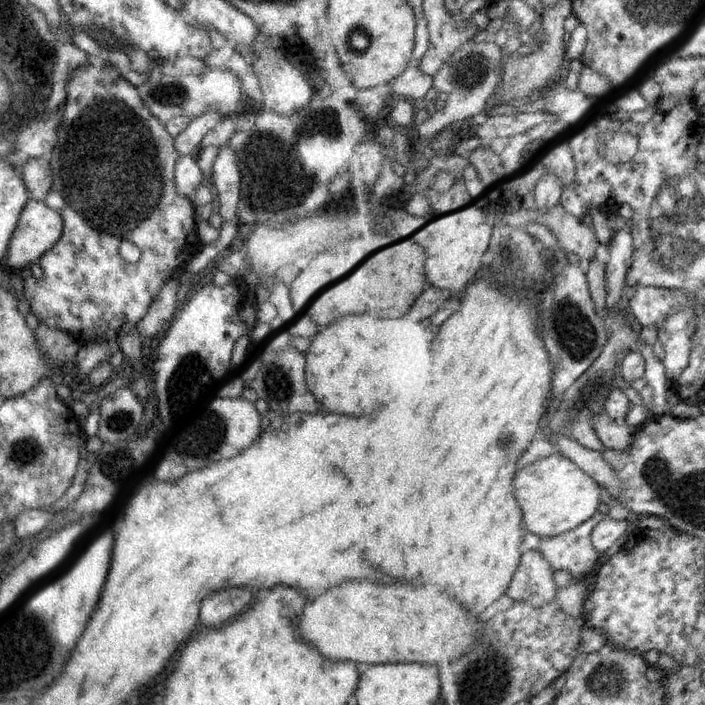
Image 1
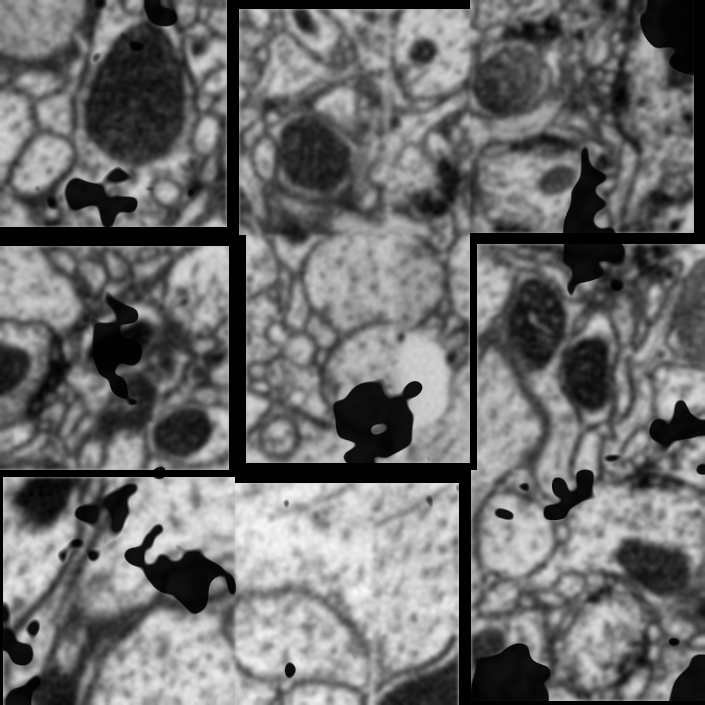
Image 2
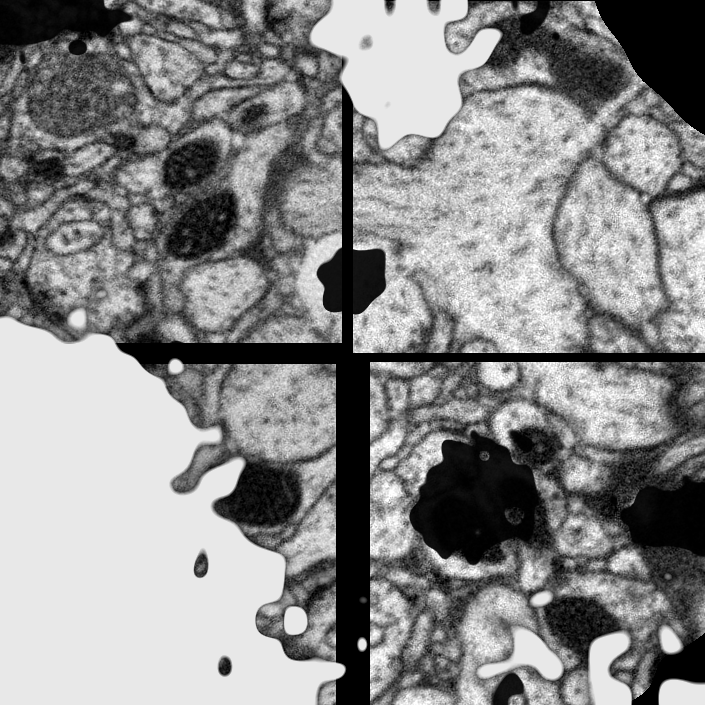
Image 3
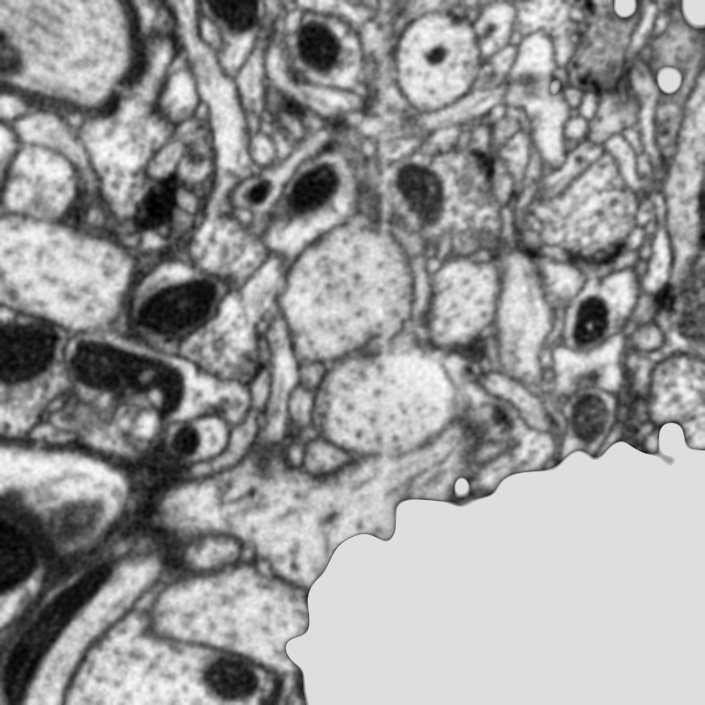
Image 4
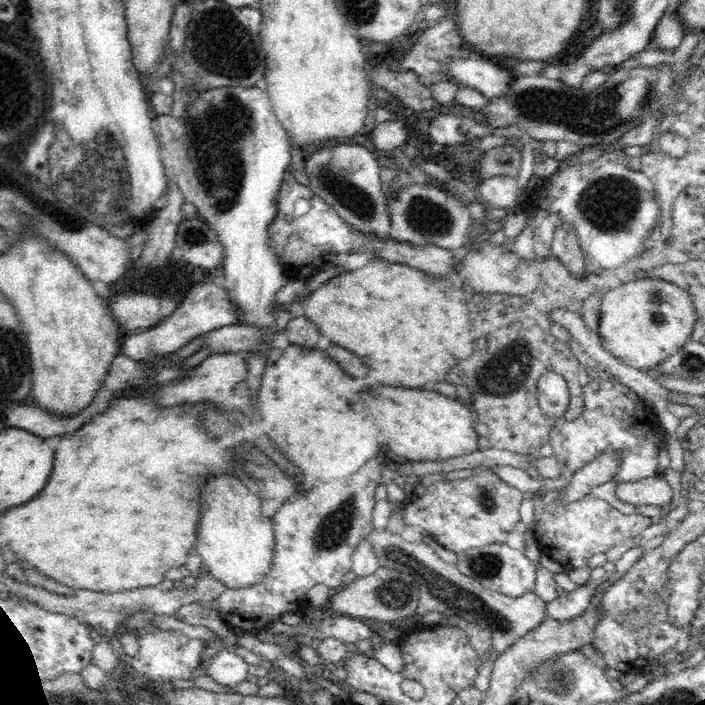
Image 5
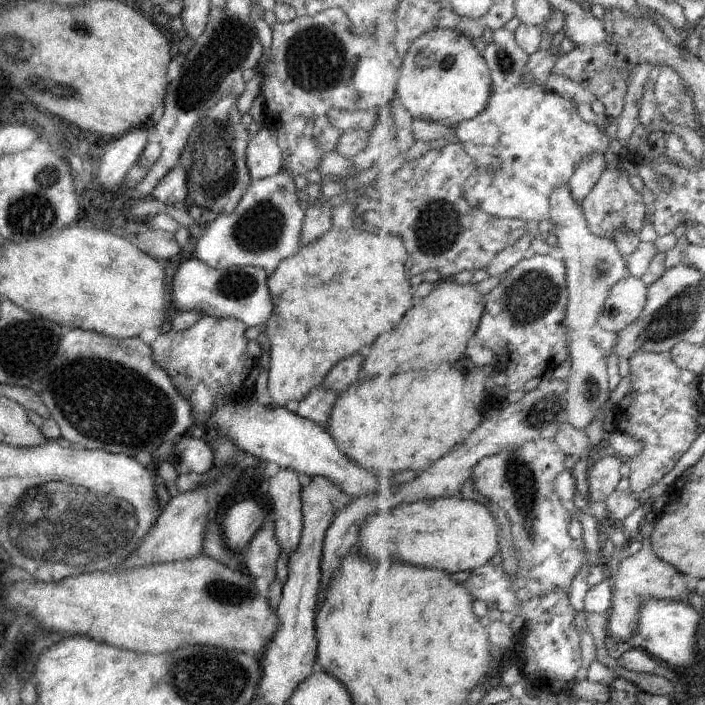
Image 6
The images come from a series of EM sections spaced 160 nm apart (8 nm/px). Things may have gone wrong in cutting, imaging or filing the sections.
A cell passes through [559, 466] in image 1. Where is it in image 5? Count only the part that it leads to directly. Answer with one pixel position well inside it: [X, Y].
[234, 541]

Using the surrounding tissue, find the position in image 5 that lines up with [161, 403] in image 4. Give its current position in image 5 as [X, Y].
[230, 197]

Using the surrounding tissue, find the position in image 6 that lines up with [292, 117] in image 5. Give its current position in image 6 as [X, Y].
[113, 314]

